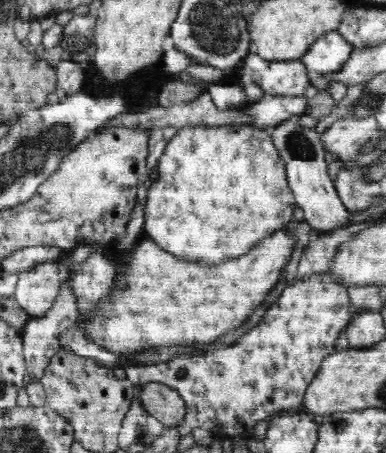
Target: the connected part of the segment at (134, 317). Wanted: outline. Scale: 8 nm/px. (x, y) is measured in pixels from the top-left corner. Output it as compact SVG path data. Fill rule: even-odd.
M292 227L279 229L266 237L248 255L218 264L178 259L176 255L164 251L156 240L143 237L129 255L129 290L126 292L117 284L111 301L103 307L102 313L96 314L87 325L79 326L83 327L87 338L118 356L120 353L137 353L156 345L212 343L244 325L256 308L266 303L270 291L282 281L298 247L298 237L294 235L294 230L289 231L288 228Z

